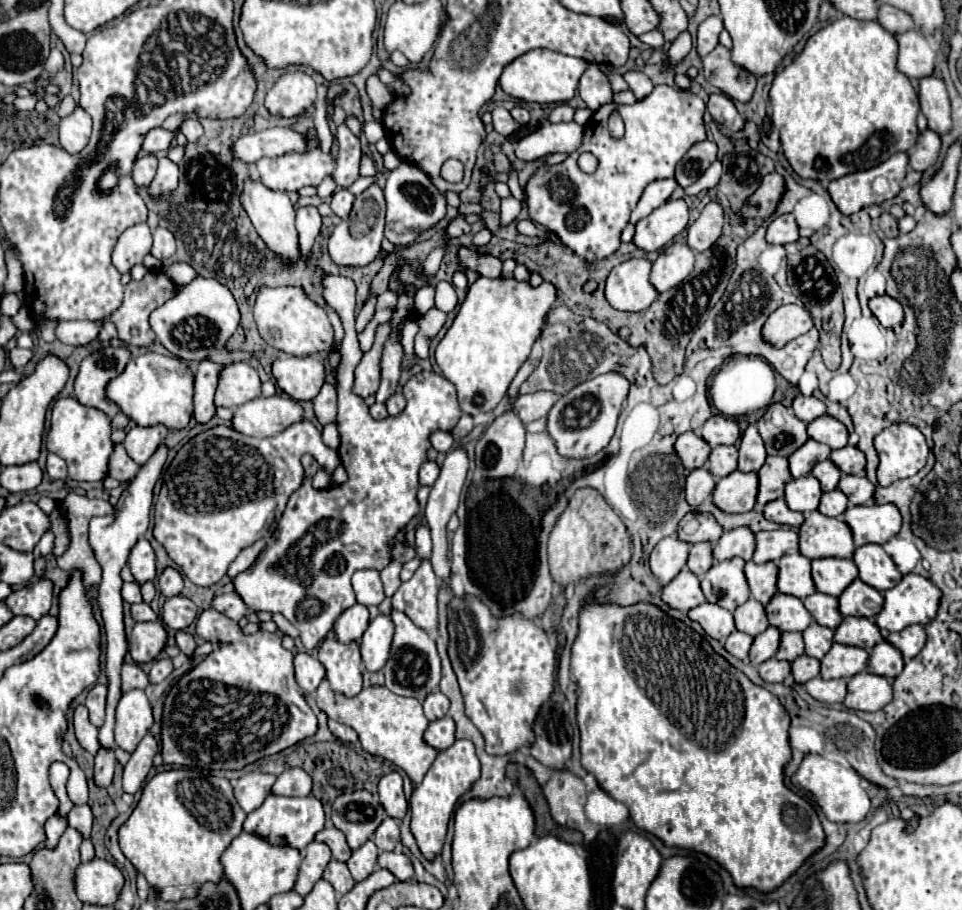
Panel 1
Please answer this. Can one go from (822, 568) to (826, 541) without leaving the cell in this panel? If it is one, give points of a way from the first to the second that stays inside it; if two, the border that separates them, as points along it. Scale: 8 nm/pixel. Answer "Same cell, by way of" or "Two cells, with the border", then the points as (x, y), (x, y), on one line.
Two cells, with the border (811, 560), (824, 559), (827, 557), (853, 558)

